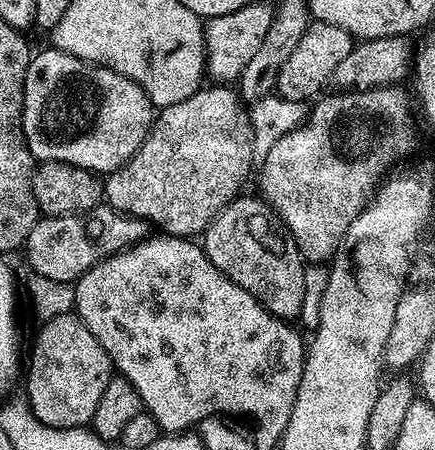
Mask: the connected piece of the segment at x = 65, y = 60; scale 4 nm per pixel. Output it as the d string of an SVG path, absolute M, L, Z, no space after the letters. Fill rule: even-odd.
M48 46L48 51L36 50L32 54L29 61L29 69L25 73L25 89L23 90L23 132L25 133L25 141L31 154L36 160L44 163L68 163L69 165L77 165L85 168L86 171L94 171L96 173L110 173L129 161L129 157L133 157L133 153L137 153L137 149L141 149L141 145L145 141L148 133L151 132L151 125L155 121L157 114L156 108L151 105L151 98L141 90L133 81L129 81L129 77L121 77L121 73L117 73L108 67L101 67L97 63L86 63L84 59L73 57L69 53L60 51L58 47Z

